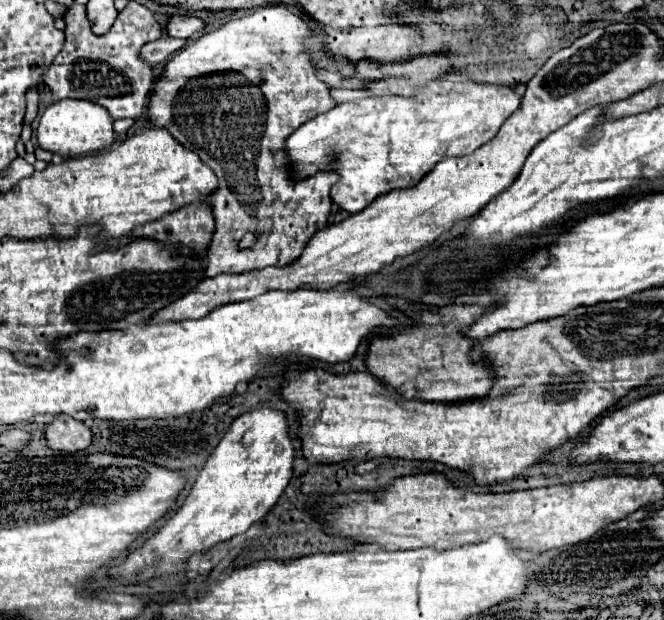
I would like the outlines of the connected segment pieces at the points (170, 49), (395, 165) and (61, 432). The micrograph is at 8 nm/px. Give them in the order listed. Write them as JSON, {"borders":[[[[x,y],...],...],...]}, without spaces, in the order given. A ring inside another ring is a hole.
{"borders":[[[[162,36],[160,40],[154,40],[154,42],[148,42],[144,48],[142,48],[142,58],[148,60],[150,64],[158,64],[158,62],[164,62],[168,60],[174,52],[178,52],[180,48],[184,48],[186,40],[184,38],[170,38],[170,36]]],[[[436,80],[428,86],[416,90],[414,96],[372,96],[346,104],[338,104],[334,110],[316,116],[314,120],[302,124],[290,138],[286,152],[290,156],[296,178],[306,178],[318,170],[318,160],[328,154],[336,156],[334,170],[342,176],[330,190],[332,200],[346,212],[362,212],[378,196],[396,190],[412,188],[426,176],[436,162],[448,156],[464,156],[474,152],[474,148],[486,144],[496,136],[504,120],[516,112],[522,104],[522,96],[508,86],[496,84],[476,84],[476,82],[454,82],[454,80]]],[[[54,416],[54,420],[44,428],[44,436],[48,448],[60,452],[84,450],[92,440],[90,428],[80,420],[72,420],[72,416]]]]}

